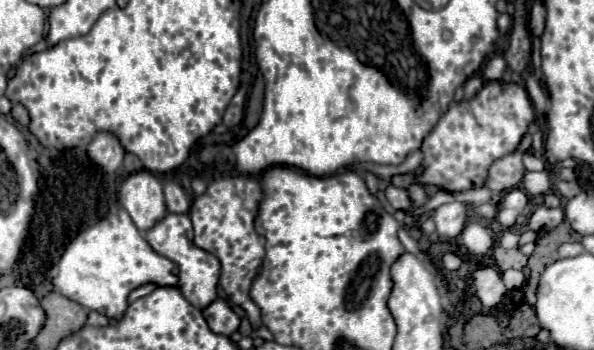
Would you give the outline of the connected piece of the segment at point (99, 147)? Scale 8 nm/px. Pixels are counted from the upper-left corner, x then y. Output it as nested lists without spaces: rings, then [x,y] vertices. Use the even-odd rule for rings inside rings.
[[[102,131],[86,147],[86,155],[90,157],[90,161],[100,165],[106,173],[116,173],[122,167],[124,149],[120,147],[120,141],[112,133]]]

